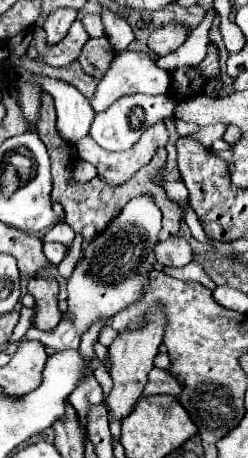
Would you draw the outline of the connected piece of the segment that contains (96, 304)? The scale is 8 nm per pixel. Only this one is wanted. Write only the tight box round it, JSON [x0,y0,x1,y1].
[22,196,162,350]

